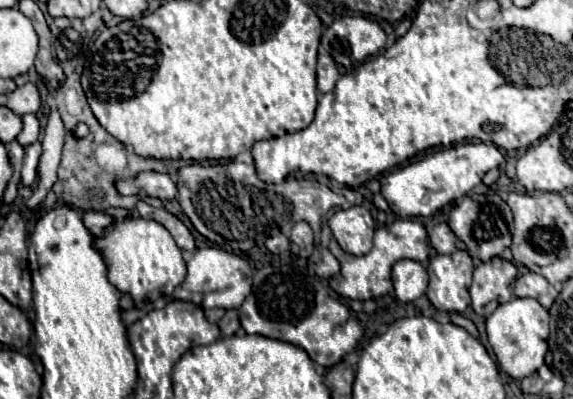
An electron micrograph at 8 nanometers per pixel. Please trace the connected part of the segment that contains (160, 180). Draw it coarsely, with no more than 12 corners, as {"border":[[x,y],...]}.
{"border":[[139,173],[135,185],[149,197],[177,199],[175,181],[169,175]]}

